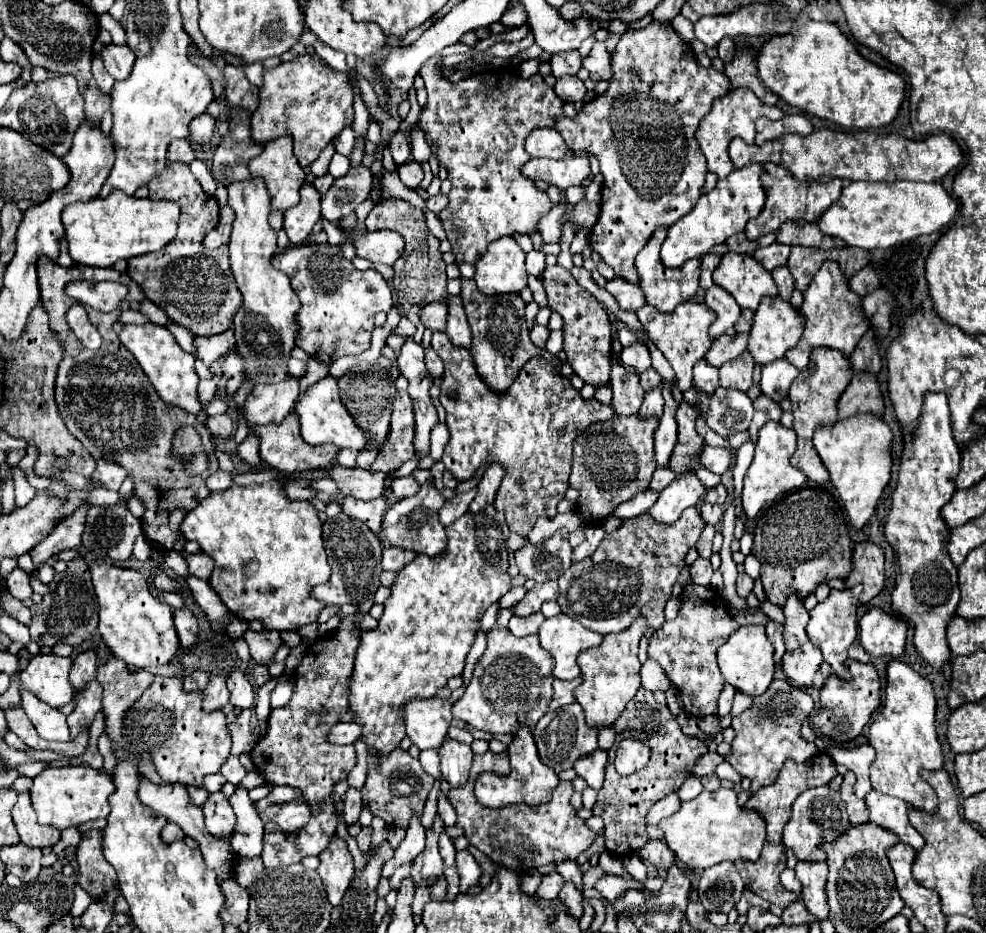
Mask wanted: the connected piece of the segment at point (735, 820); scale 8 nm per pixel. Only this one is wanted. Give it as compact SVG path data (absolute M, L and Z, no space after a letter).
M717 789L713 793L703 791L691 801L683 801L679 811L659 825L665 831L667 847L673 851L675 859L689 869L707 869L723 861L759 859L761 847L765 843L763 819L743 811L737 805L737 793L733 789Z

